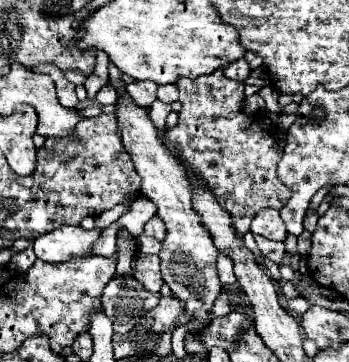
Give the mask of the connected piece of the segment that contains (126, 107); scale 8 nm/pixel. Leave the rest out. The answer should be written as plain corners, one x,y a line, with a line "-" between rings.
126,90
118,92
114,114
118,118
122,144
130,154
136,172
142,178
140,192
156,204
158,216
164,220
168,230
160,252
162,280
170,286
174,296
186,304
186,312
190,312
196,320
208,320
208,310
212,308
214,300
222,292
222,284
216,272
218,252
212,244
212,238
200,224
200,216
196,216
196,212
192,210
192,200
190,200
192,186
188,182
186,170
172,156
172,152
158,140
156,126
152,124
148,110
136,106

